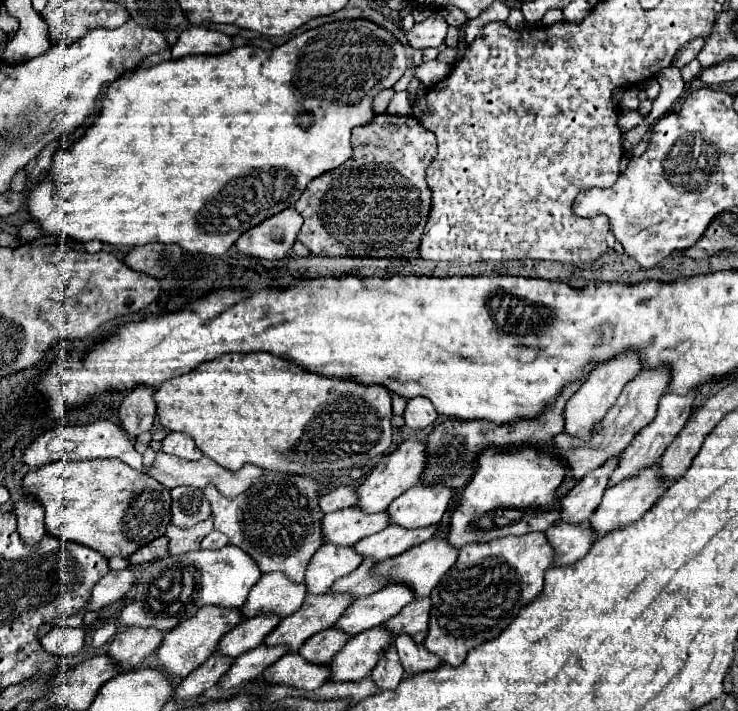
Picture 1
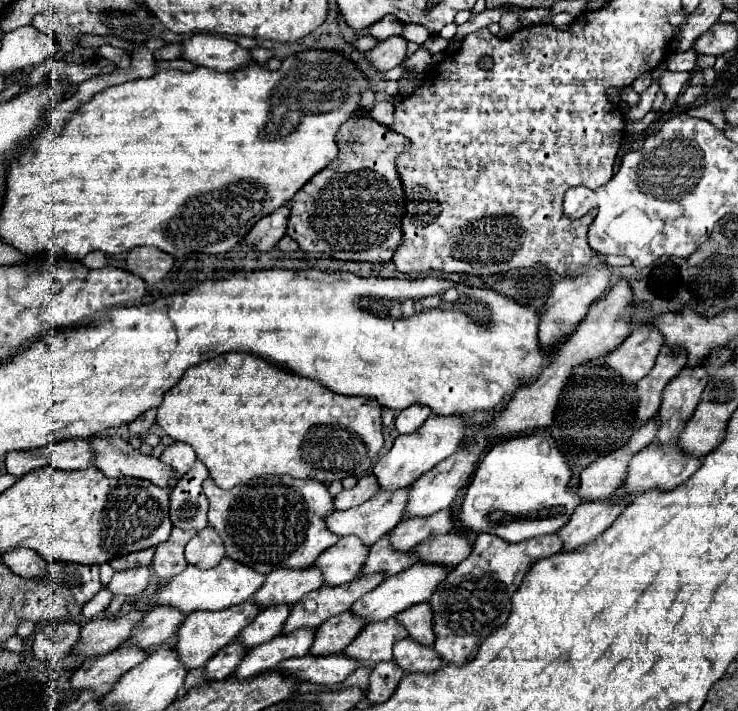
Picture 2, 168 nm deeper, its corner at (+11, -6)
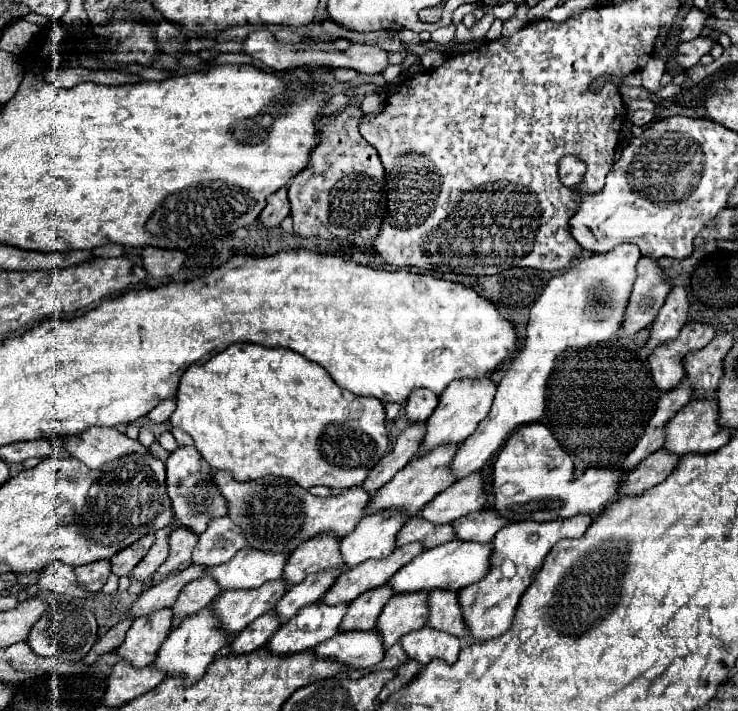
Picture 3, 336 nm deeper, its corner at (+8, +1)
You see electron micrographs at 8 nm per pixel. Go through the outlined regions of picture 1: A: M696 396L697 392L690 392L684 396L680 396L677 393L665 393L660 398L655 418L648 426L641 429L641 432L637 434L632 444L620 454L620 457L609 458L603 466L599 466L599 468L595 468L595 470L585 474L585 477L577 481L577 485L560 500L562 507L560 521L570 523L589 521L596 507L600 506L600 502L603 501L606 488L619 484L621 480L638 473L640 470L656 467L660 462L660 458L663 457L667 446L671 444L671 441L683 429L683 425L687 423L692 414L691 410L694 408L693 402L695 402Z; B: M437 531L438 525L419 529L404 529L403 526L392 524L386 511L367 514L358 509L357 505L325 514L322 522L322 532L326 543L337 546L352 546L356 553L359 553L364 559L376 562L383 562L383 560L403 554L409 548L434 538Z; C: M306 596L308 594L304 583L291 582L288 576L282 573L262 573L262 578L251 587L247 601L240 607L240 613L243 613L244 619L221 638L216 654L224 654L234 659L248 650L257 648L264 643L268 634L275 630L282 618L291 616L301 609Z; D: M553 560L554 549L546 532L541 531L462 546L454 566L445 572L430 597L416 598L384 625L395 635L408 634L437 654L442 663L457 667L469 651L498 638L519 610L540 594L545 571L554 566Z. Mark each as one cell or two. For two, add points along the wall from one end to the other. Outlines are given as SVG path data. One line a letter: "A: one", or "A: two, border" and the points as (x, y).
A: two, border (620, 457), (608, 479), (608, 486)
B: two, border (391, 524), (363, 537), (353, 547)
C: two, border (244, 619), (268, 612), (273, 612), (281, 619)
D: two, border (430, 596), (431, 607), (424, 643)

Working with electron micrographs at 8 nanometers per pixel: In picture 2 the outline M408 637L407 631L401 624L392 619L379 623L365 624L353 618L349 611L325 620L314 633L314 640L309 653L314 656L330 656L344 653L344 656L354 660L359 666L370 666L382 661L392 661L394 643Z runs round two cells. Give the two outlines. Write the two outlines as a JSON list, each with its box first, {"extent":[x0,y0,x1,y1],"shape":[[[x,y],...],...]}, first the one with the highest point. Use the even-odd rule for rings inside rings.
[{"extent":[309,611,366,656],"shape":[[[349,611],[325,620],[314,633],[314,640],[310,645],[309,653],[314,656],[330,656],[343,653],[344,648],[354,640],[354,637],[366,626],[357,618],[353,618]]]},{"extent":[344,619,408,666],"shape":[[[392,619],[366,624],[354,640],[344,648],[344,656],[359,666],[370,666],[382,661],[392,661],[394,643],[408,637],[401,624]]]}]

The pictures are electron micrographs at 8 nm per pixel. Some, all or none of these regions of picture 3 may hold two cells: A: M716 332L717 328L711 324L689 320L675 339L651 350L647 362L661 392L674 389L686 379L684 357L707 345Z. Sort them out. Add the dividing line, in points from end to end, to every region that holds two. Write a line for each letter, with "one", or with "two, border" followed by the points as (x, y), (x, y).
A: one

